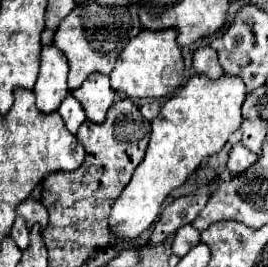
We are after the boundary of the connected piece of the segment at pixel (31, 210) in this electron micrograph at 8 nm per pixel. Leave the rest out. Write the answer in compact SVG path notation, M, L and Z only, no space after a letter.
M27 199L17 207L17 215L21 215L27 223L27 227L31 229L33 225L41 225L41 229L47 227L47 209L35 201L35 199Z

